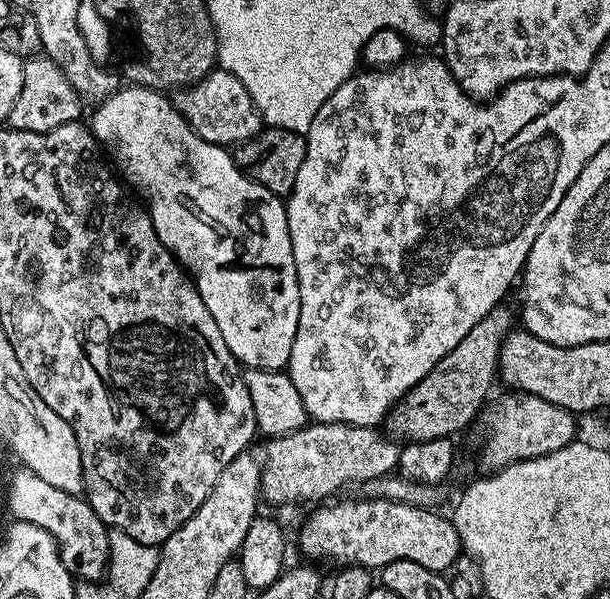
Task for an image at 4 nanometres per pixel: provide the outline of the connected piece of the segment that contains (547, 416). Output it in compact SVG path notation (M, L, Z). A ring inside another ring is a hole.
M520 392L512 397L516 398L493 401L483 411L484 447L480 450L480 462L485 466L485 471L495 472L515 462L546 456L577 441L578 418L572 411L558 408L558 404L550 404L550 400L542 400L533 394Z

